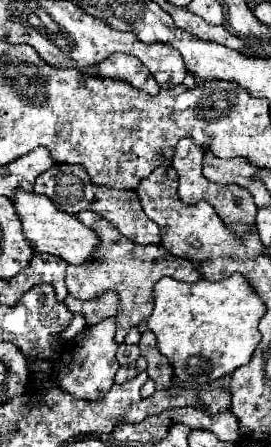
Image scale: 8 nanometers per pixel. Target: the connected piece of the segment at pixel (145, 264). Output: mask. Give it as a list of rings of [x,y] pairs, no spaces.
[[[82,211],[78,213],[78,219],[94,229],[100,235],[100,247],[98,247],[98,259],[86,265],[68,265],[66,271],[66,287],[68,293],[74,295],[76,299],[88,301],[92,297],[100,297],[108,291],[114,291],[120,297],[120,311],[116,319],[116,337],[114,341],[120,345],[130,331],[130,327],[138,325],[140,321],[146,321],[152,315],[152,289],[162,277],[172,277],[178,281],[190,281],[196,283],[200,279],[200,273],[192,267],[188,259],[178,259],[170,255],[162,245],[138,245],[132,243],[128,237],[120,235],[112,223],[108,223],[104,217],[92,213],[92,211]]]

